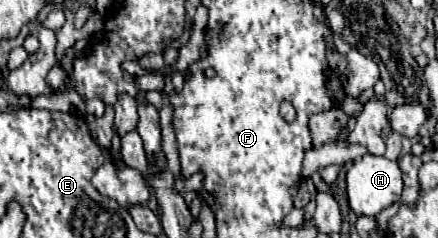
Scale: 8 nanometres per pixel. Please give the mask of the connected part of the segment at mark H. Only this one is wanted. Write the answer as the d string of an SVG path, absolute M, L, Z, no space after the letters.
M367 153L359 161L355 161L347 171L349 205L357 215L377 215L381 209L397 203L401 199L401 191L403 191L401 169L397 161L391 161L387 157L377 157Z

